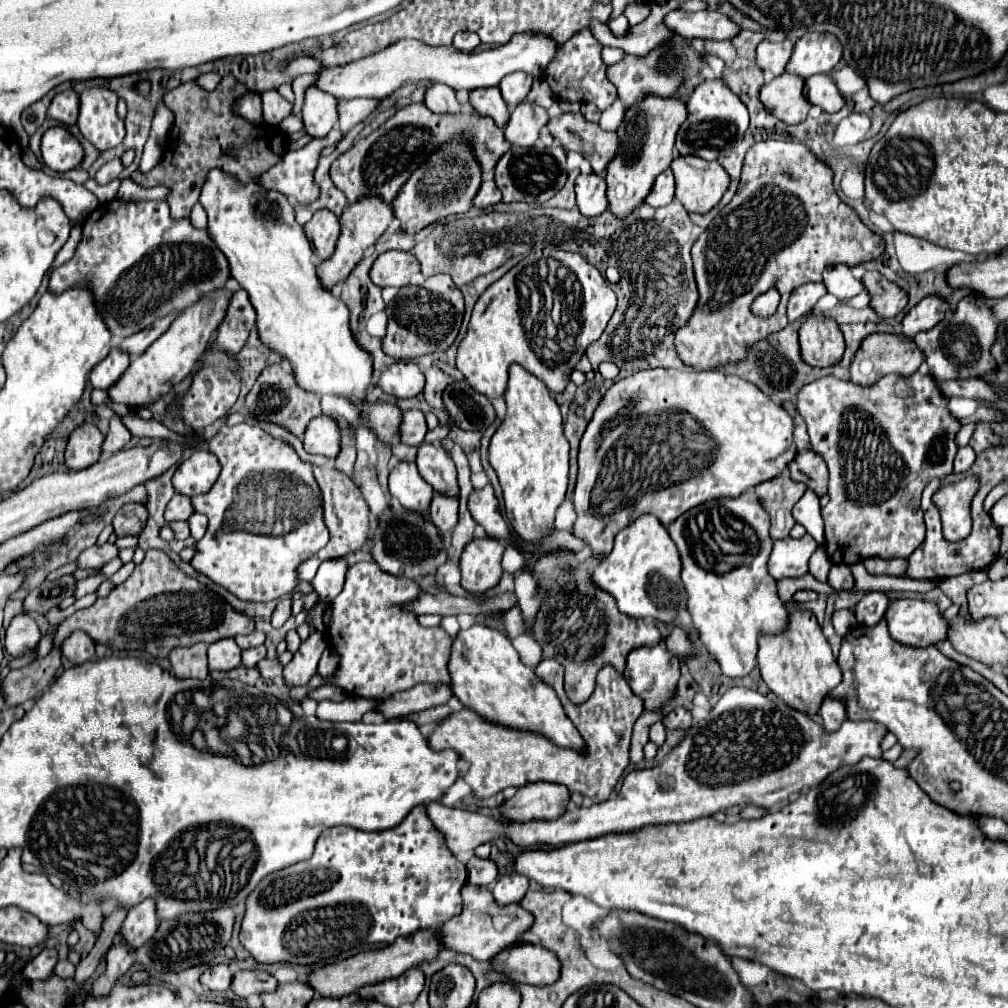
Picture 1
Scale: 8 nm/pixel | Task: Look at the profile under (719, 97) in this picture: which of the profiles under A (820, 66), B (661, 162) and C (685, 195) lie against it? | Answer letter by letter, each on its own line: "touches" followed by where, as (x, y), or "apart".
A: apart
B: touches (679, 128)
C: touches (695, 156)

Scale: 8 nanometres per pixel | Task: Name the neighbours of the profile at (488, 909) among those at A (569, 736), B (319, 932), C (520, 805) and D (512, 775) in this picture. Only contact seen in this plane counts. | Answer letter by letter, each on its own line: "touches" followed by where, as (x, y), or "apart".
A: apart
B: touches (461, 908)
C: apart
D: apart

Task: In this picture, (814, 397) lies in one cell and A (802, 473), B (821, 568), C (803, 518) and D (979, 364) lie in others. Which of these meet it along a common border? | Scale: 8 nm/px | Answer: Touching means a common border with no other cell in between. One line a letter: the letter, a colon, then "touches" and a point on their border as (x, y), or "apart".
A: touches (825, 465)
B: touches (827, 554)
C: touches (824, 526)
D: touches (934, 377)

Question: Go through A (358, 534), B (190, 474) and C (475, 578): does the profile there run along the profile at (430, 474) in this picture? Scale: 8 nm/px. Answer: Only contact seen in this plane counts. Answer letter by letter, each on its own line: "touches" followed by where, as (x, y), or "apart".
A: apart
B: apart
C: apart

